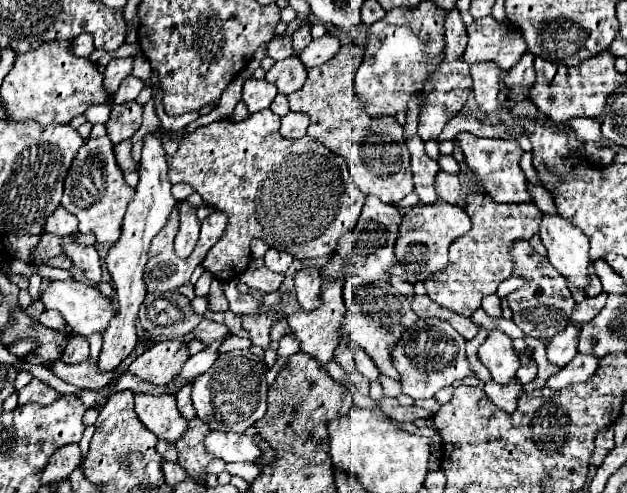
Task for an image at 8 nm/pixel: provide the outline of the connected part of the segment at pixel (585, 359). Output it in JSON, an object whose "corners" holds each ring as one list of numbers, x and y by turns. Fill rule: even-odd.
{"corners":[[578,353,578,355,570,361,570,365,564,367,564,369,560,369,560,373,552,375,552,377,546,381,546,385,552,387,552,389,564,389,564,385,568,387,568,385,572,385,572,383,588,381,588,379,596,373,598,365,600,365,600,359,598,359,596,355,590,355,590,353,582,355,582,353]]}

